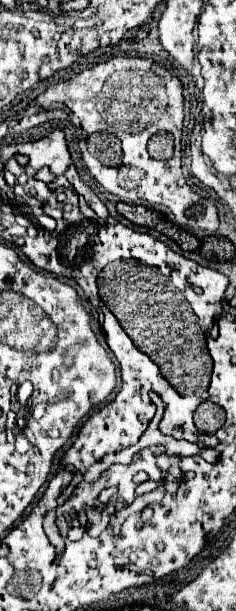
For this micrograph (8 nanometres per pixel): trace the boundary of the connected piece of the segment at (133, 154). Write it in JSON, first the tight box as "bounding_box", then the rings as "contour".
{"bounding_box":[49,56,219,232],"contour":[[[119,56],[83,70],[75,78],[53,86],[51,92],[53,94],[49,94],[49,110],[67,108],[75,116],[75,124],[78,118],[77,128],[71,124],[72,128],[63,129],[67,145],[81,180],[95,193],[97,192],[98,197],[105,204],[111,202],[116,205],[123,200],[127,204],[147,204],[151,206],[149,208],[158,212],[160,212],[159,204],[163,204],[173,212],[175,222],[181,228],[201,228],[209,232],[219,228],[219,212],[215,202],[199,196],[189,184],[185,184],[183,178],[183,170],[181,170],[183,86],[175,74],[171,74],[169,70],[147,58]]]}

